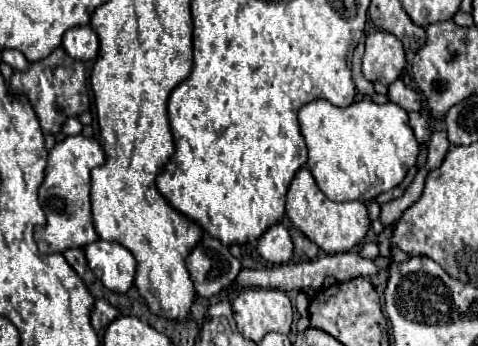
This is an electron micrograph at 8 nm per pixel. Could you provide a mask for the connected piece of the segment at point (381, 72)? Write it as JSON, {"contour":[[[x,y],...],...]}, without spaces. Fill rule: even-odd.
{"contour":[[[386,31],[366,35],[366,53],[362,57],[362,73],[370,83],[394,83],[406,65],[402,43]]]}

